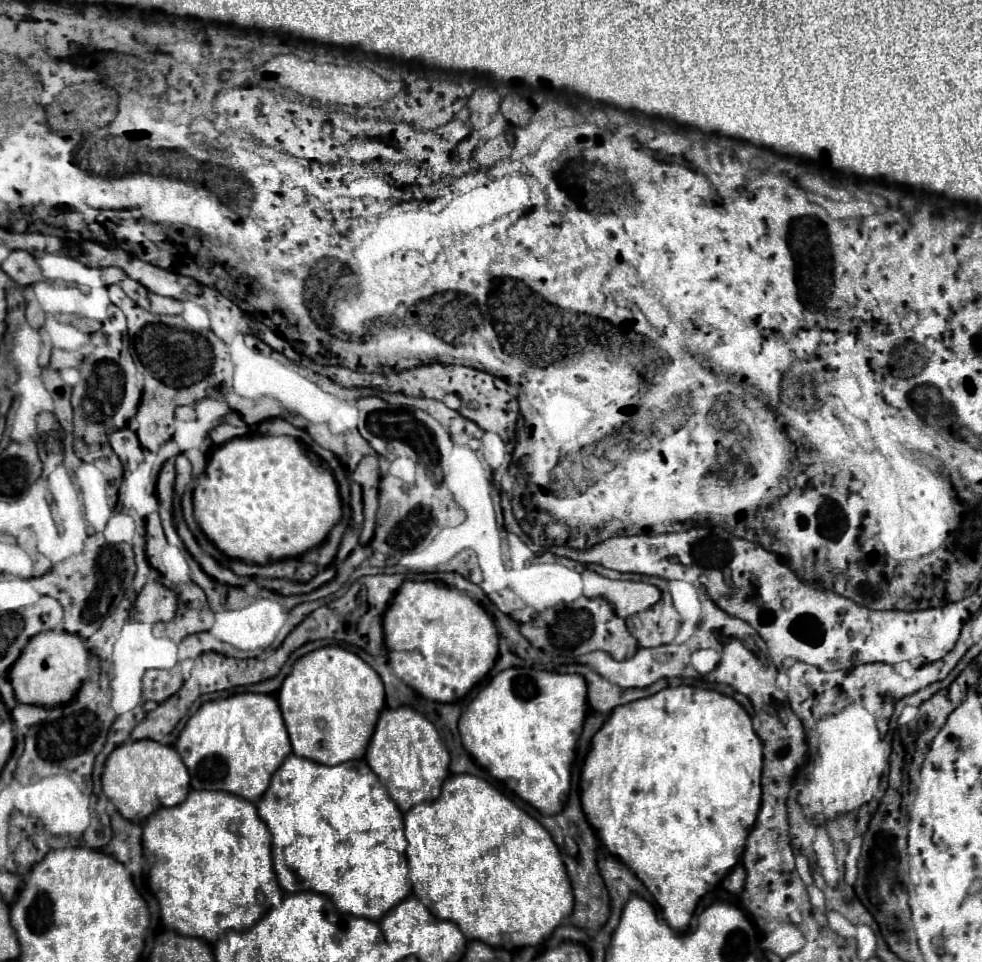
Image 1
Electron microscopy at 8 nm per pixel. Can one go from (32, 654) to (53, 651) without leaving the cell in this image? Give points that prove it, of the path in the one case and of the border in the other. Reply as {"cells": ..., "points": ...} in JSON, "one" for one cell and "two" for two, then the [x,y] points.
{"cells":"one","points":[[42,653]]}

